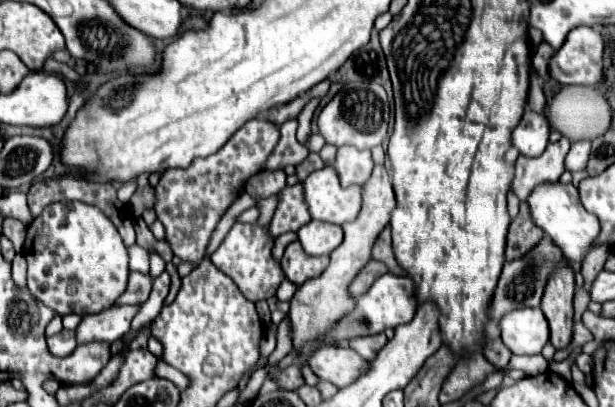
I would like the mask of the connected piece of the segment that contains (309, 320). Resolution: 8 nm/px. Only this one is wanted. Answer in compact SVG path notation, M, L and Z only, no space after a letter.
M376 165L372 171L372 177L364 185L364 203L360 215L352 223L344 223L344 241L338 245L338 249L330 255L330 265L324 269L320 277L314 277L298 287L296 295L290 301L290 333L292 333L292 351L298 355L298 359L308 361L318 347L328 345L326 335L336 327L336 323L354 311L356 299L350 295L348 287L358 275L358 271L370 261L370 251L380 235L380 231L388 225L390 213L396 207L394 191L392 191L392 177L384 165Z

